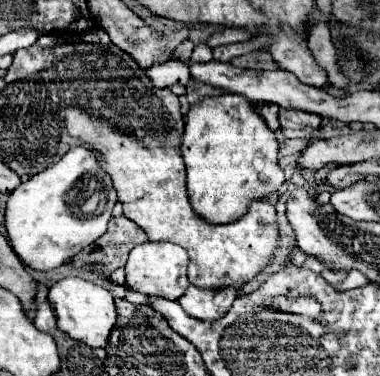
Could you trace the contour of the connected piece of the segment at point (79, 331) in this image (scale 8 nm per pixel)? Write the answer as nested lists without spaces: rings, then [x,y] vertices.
[[[78,276],[62,278],[50,286],[48,302],[56,314],[56,322],[62,332],[66,332],[74,340],[86,342],[92,348],[106,346],[106,338],[116,322],[116,308],[114,308],[112,294],[104,286]]]

